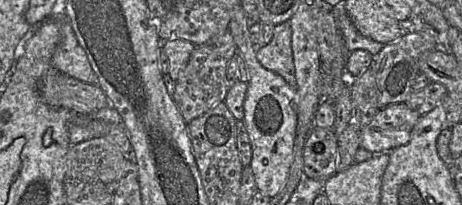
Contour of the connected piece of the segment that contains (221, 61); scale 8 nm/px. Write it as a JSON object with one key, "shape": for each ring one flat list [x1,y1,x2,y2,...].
{"shape":[[229,31,217,39,211,39,205,44,196,45,187,66,180,73,174,87,172,99,188,124,202,116,213,107,225,101,227,96,226,68,228,61,234,57,237,47]]}

